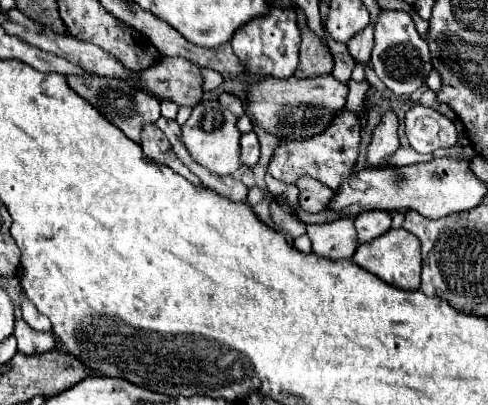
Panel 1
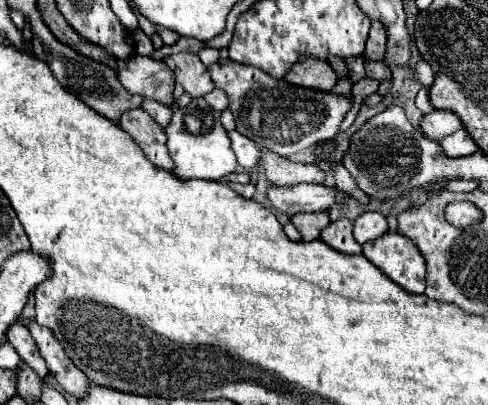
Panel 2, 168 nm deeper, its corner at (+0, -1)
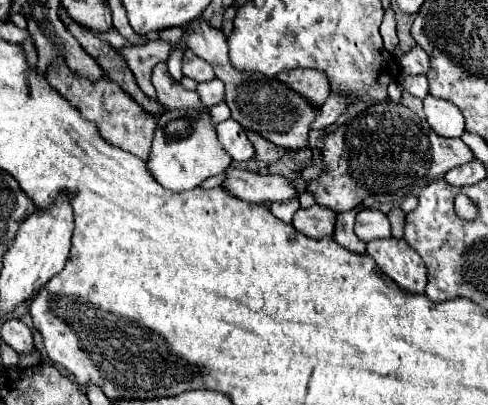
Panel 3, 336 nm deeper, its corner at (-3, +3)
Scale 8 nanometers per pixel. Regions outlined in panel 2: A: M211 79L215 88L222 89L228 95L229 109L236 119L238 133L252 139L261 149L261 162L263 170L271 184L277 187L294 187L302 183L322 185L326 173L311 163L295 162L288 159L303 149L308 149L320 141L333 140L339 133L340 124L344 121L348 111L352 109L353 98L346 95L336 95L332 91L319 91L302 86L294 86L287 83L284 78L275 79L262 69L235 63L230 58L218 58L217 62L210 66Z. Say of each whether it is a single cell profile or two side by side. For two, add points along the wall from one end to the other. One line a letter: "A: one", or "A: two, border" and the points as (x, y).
A: two, border (261, 150), (269, 149), (287, 158)

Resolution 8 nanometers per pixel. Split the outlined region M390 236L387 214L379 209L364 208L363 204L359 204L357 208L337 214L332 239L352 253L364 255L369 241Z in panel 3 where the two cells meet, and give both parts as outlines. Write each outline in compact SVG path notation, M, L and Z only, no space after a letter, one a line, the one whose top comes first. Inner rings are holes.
M359 204L357 208L350 209L344 213L338 213L332 237L339 245L342 245L342 247L345 247L352 253L358 253L358 255L366 254L366 244L354 232L356 216L363 208L364 205Z
M363 208L356 216L354 232L365 244L373 239L390 237L391 229L387 214L379 209Z

